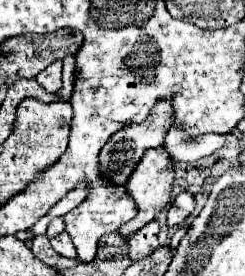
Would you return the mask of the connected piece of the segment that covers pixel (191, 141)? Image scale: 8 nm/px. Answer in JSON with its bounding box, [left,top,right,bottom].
[163,128,225,162]

